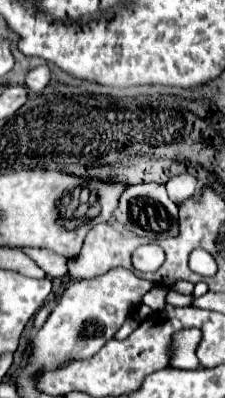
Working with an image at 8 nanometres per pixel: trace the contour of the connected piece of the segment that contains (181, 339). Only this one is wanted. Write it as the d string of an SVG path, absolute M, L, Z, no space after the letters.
M185 328L173 336L173 344L169 350L169 366L181 370L193 370L199 366L195 348L201 342L201 330Z

